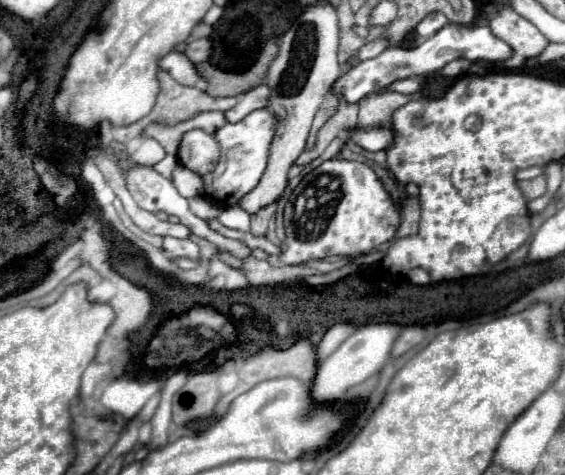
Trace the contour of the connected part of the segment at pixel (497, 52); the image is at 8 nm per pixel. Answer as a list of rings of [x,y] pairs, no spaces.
[[[446,25],[438,33],[434,33],[430,39],[418,43],[416,47],[390,47],[382,55],[362,61],[354,65],[346,75],[342,75],[334,91],[338,95],[344,95],[348,103],[358,103],[360,99],[374,95],[376,91],[384,91],[388,85],[392,85],[398,79],[414,77],[414,75],[428,75],[438,69],[442,69],[446,63],[466,57],[468,61],[506,61],[512,57],[510,45],[506,45],[502,39],[498,39],[488,25],[474,25],[474,27],[458,27],[458,25]]]

